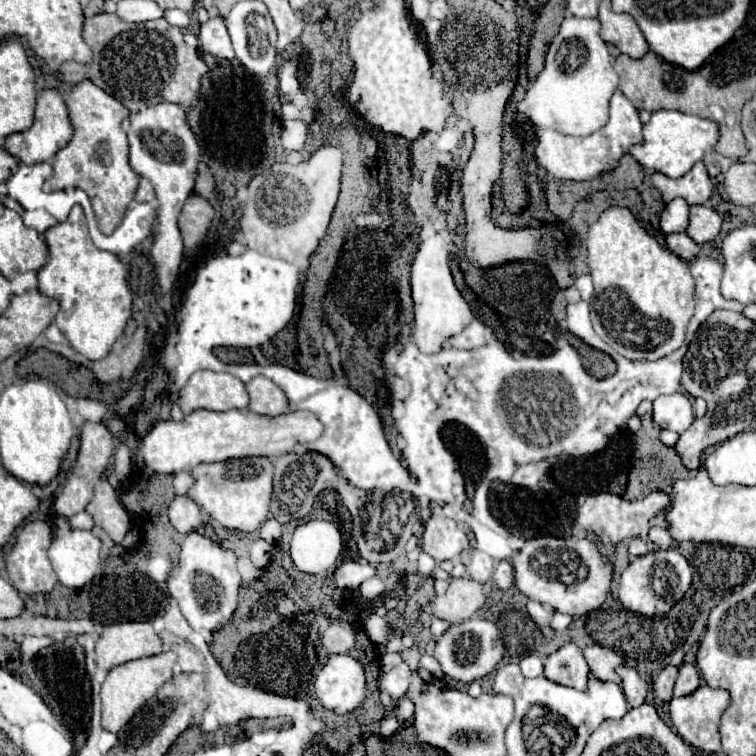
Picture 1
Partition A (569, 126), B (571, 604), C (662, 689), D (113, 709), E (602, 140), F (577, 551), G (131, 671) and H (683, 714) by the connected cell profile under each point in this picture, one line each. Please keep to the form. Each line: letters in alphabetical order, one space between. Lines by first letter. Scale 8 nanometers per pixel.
A
B F
C
D G
E
H

